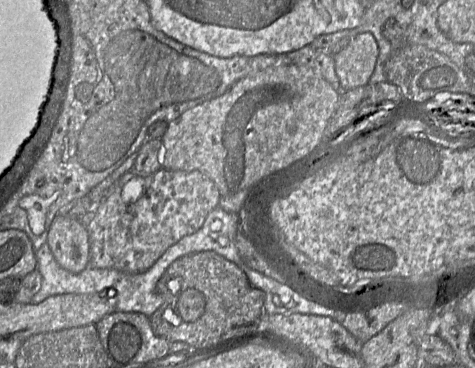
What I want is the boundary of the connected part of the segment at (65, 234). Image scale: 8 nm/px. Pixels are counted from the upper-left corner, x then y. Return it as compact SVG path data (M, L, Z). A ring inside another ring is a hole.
M64 212L59 213L54 218L49 228L47 244L57 263L62 268L72 273L83 271L90 263L88 229L79 221L78 218L72 218Z

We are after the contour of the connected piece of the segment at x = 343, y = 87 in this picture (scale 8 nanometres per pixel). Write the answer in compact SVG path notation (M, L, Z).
M360 33L335 54L335 71L340 91L348 91L369 83L374 72L379 48L372 33Z

